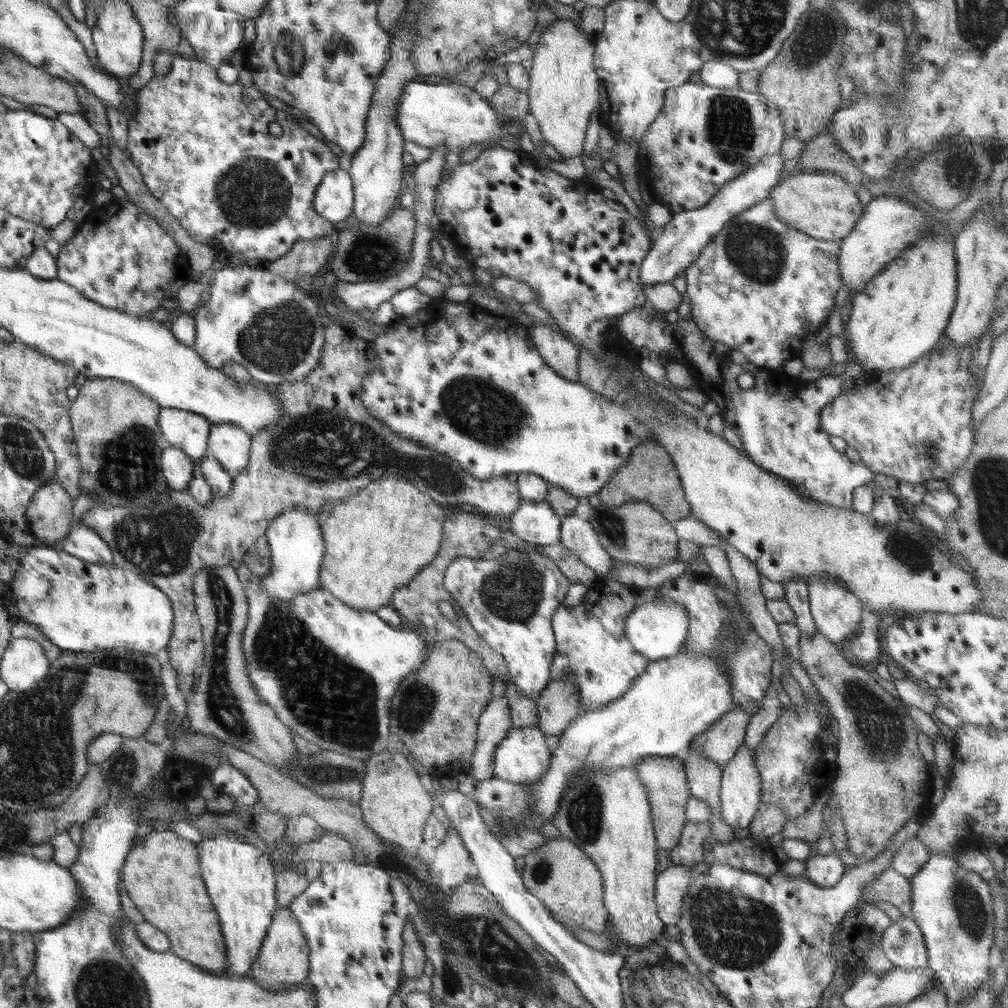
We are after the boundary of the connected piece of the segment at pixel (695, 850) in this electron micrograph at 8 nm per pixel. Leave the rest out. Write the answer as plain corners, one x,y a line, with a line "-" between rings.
687,822
680,836
678,847
670,850
674,865
686,865
692,867
704,859
703,840
710,834
709,824
693,824

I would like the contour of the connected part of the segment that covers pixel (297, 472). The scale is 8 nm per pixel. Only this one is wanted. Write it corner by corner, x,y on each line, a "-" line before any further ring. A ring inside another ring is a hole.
327,323
319,366
316,366
316,369
303,380
282,382
280,385
268,384
270,393
274,393
274,397
284,403
284,414
278,420
278,424
268,426
260,430
260,434
251,437
248,466
234,477
234,486
228,496
224,498
212,496
210,504
198,504
187,490
178,491
168,488
166,492
162,492
162,496
154,500
150,508
133,507
133,504
126,507
101,504
100,507
94,507
80,517
78,522
94,529
96,534
108,543
114,564
154,583
171,600
172,636
168,647
158,656
161,659
169,659
176,670
176,682
183,694
187,695
191,691
195,674
203,666
205,657
202,627
196,614
192,590
194,575
205,568
221,567
234,559
242,560
254,541
265,534
270,522
280,517
285,511
302,507
309,509
312,515
319,516
325,505
340,504
344,498
352,496
372,480
389,475
406,478
408,482
412,482
412,486
416,486
420,492
428,494
442,506
472,505
492,520
511,516
520,507
523,498
517,483
510,482
506,476
486,480
474,478
452,458
441,454
438,450
426,448
422,444
418,446
414,440
410,442
398,436
388,426
383,426
382,422
372,418
362,404
360,392
362,378
372,372
374,367
372,342
358,338
352,330
343,328
340,323

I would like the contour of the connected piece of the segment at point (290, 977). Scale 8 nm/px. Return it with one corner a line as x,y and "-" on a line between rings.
289,906
279,907
274,912
272,924
268,927
258,957
252,963
248,976
254,978
266,991
286,991
288,988
298,987
308,978
308,955
310,955
308,942
294,914
290,912

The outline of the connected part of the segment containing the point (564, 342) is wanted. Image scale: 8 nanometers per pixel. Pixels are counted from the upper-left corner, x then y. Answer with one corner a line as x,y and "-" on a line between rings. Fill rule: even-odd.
542,324
531,327
530,335
534,346
545,360
545,364
561,378
578,380
579,347
562,333
546,329

